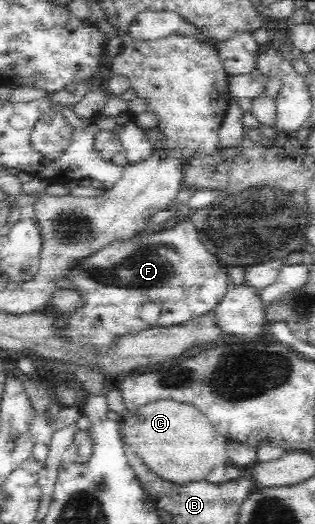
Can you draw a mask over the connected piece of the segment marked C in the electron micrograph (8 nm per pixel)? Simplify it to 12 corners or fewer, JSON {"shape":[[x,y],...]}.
{"shape":[[194,404],[121,416],[125,448],[159,479],[200,482],[229,439]]}

